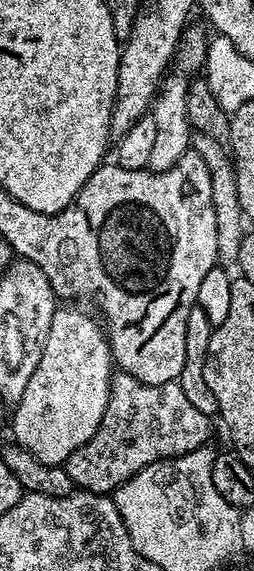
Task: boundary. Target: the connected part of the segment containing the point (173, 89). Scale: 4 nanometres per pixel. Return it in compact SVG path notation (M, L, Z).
M185 26L180 37L180 45L176 49L176 57L172 60L170 70L165 74L160 90L157 91L156 98L150 108L150 113L154 117L155 140L154 149L150 152L148 167L154 171L170 169L190 150L194 132L186 111L188 84L193 77L199 76L205 70L210 42L207 30L204 32L202 28L192 26Z

